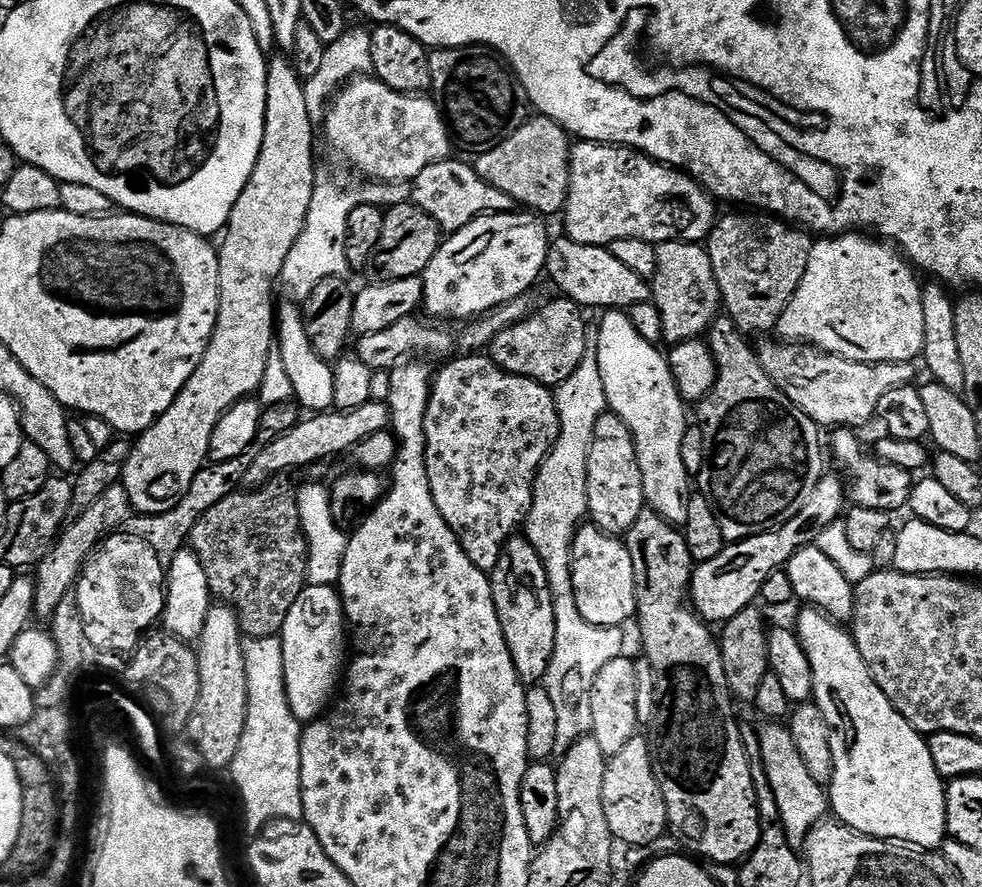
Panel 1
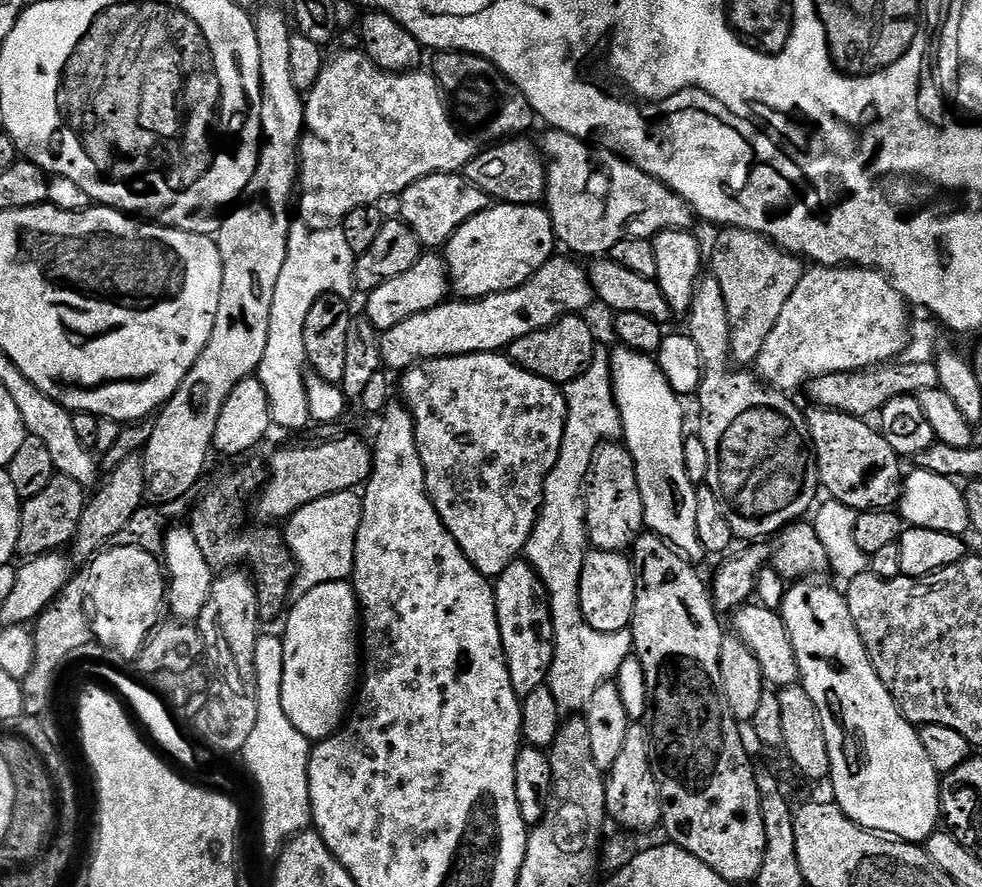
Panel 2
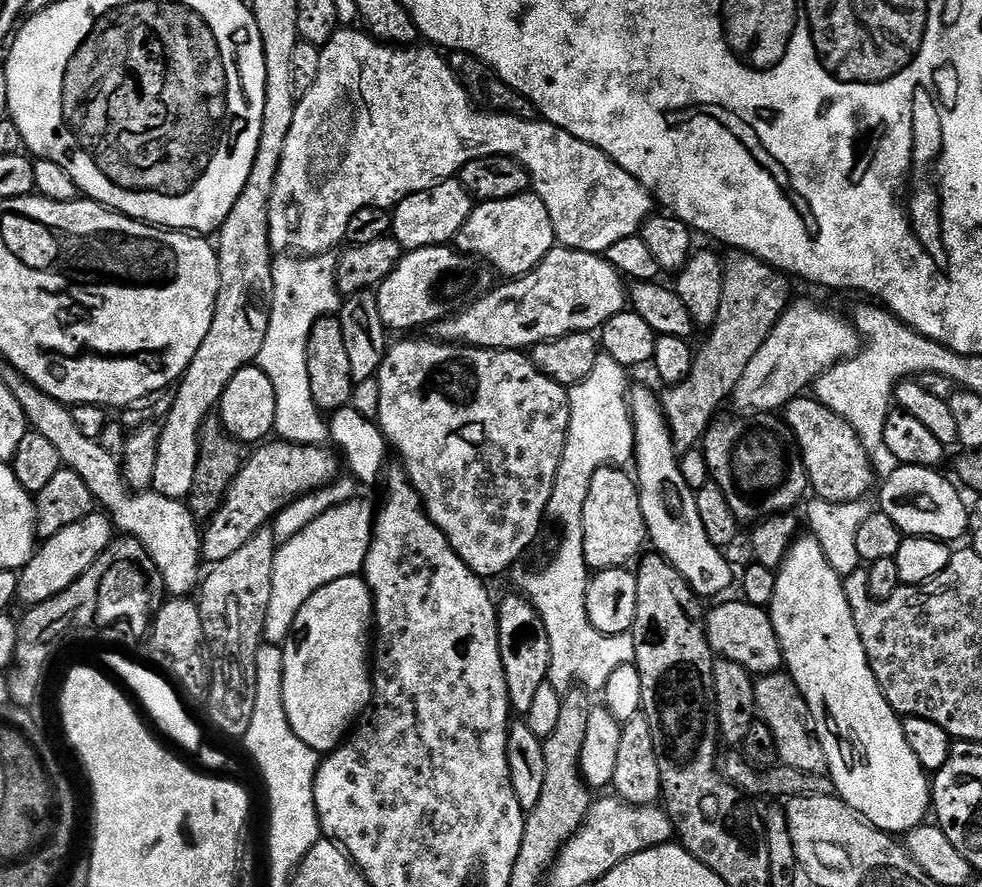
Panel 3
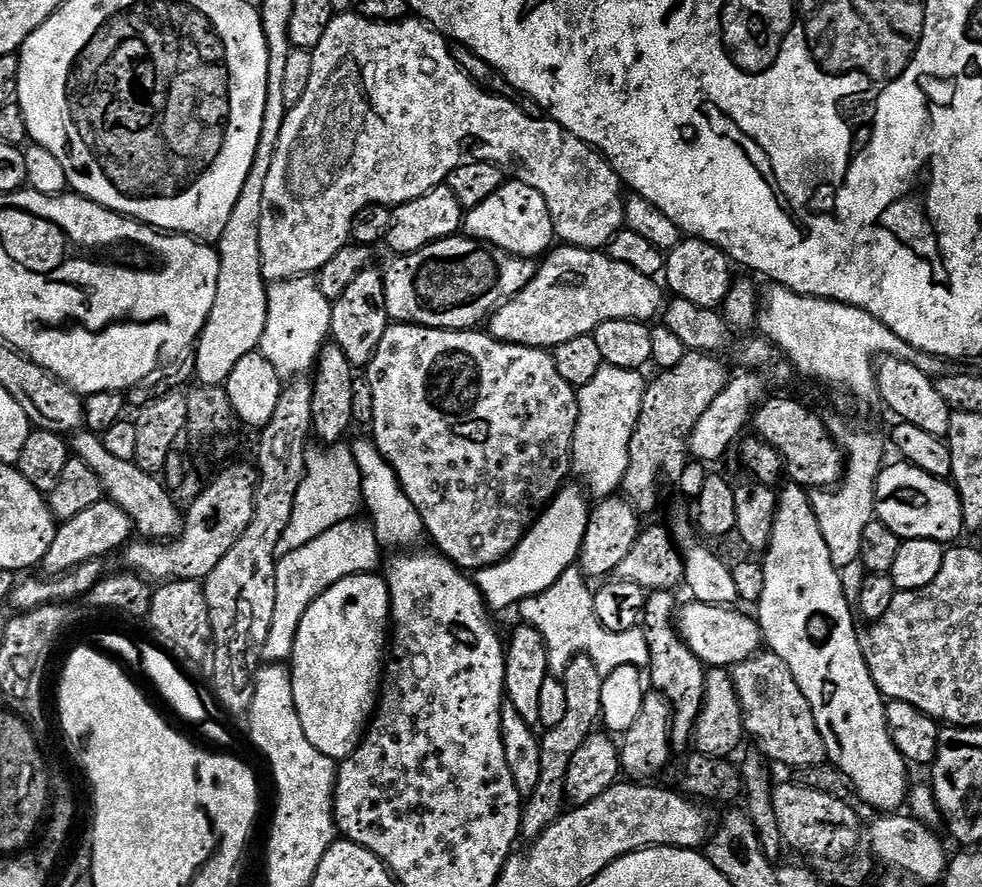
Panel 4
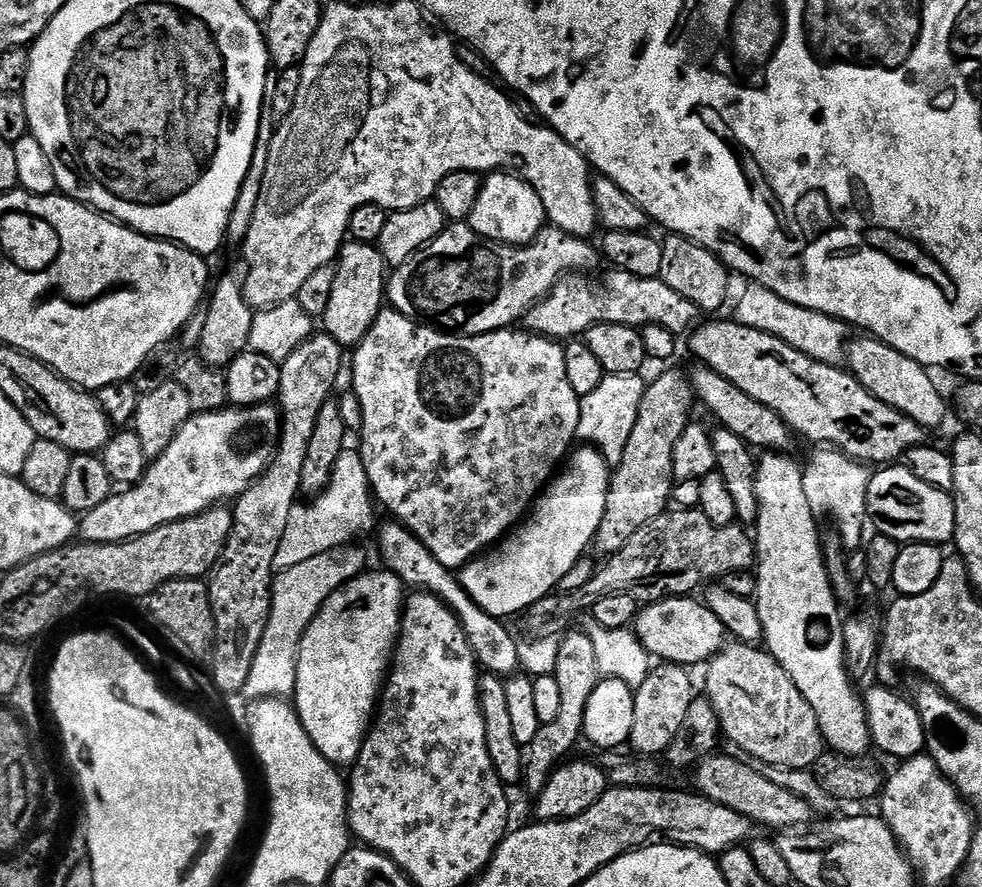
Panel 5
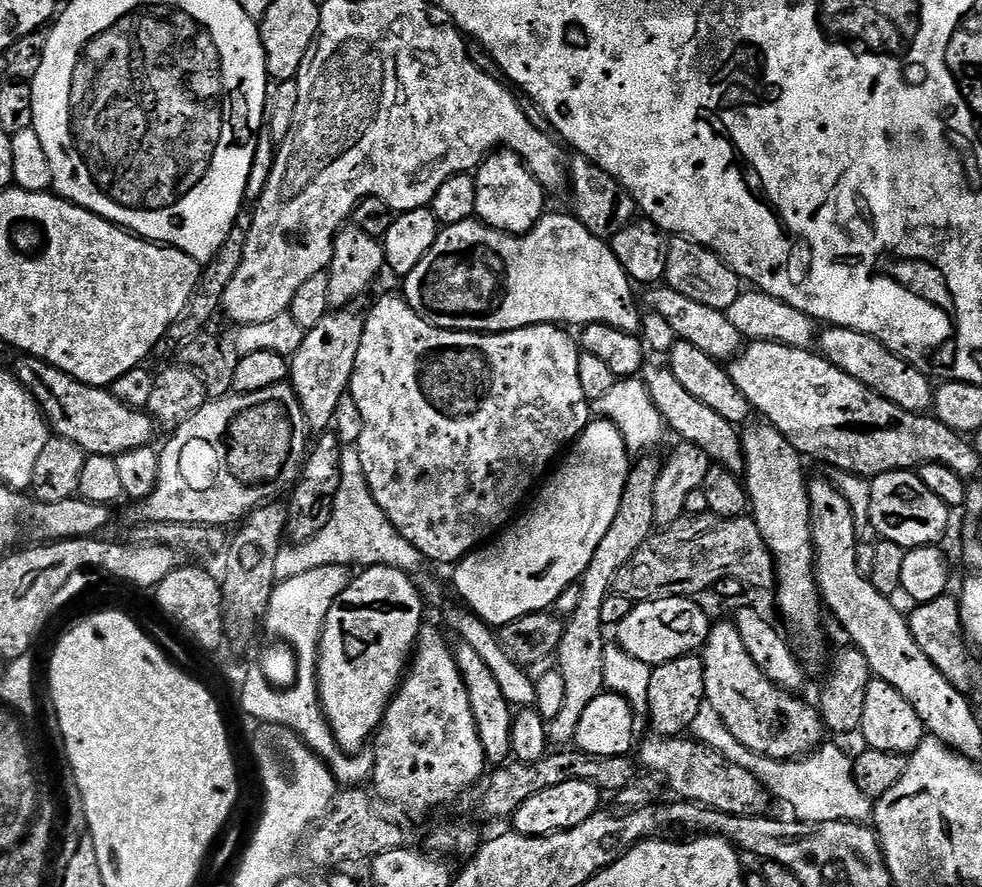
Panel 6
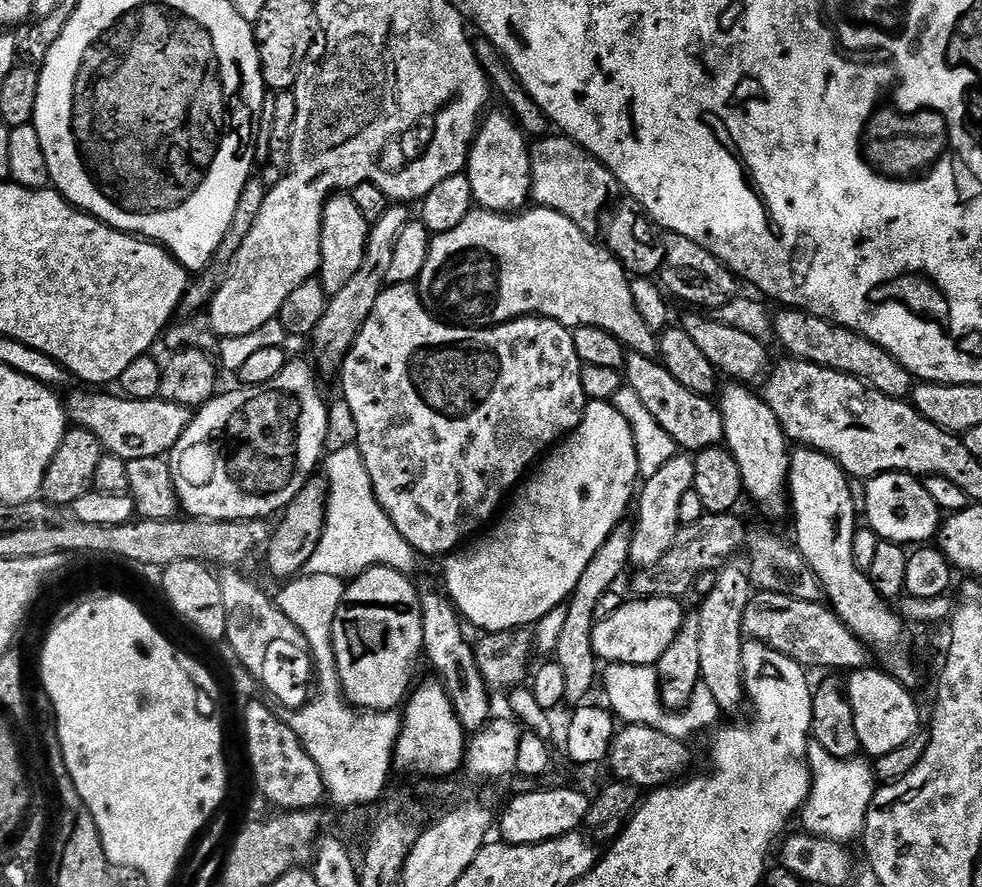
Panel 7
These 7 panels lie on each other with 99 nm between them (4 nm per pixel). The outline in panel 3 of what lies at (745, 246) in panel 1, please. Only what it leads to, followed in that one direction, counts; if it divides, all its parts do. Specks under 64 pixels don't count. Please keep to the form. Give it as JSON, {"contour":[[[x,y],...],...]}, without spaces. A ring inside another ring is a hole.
{"contour":[[[732,250],[727,254],[729,256],[725,255],[722,260],[724,265],[722,306],[718,306],[718,318],[714,327],[709,331],[713,332],[709,334],[708,341],[695,353],[690,374],[682,382],[671,385],[667,389],[668,393],[663,393],[662,396],[664,417],[676,451],[680,454],[690,451],[703,441],[704,433],[708,431],[713,421],[714,415],[712,414],[727,396],[729,399],[735,393],[742,373],[746,371],[746,366],[750,366],[750,358],[758,354],[762,342],[766,342],[766,338],[772,333],[772,327],[779,322],[781,314],[790,303],[788,292],[784,289],[785,277],[775,268],[748,252]]]}

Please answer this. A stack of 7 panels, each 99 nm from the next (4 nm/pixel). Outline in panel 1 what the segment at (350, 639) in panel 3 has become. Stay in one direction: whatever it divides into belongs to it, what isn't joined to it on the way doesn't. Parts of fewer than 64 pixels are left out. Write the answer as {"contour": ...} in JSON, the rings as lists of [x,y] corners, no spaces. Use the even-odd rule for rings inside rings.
{"contour":[[[309,583],[298,594],[294,606],[290,606],[284,629],[278,635],[284,651],[284,681],[290,710],[297,720],[311,722],[329,707],[346,660],[346,621],[339,591],[333,585]]]}

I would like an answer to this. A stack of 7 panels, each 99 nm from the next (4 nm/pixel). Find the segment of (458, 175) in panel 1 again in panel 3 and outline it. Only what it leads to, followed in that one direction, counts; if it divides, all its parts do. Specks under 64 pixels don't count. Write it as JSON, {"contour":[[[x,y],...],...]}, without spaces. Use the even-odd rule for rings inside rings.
{"contour":[[[459,179],[441,180],[432,188],[411,192],[395,204],[390,212],[392,218],[390,235],[400,243],[404,252],[451,245],[462,230],[462,226],[466,226],[473,207],[472,195],[460,185]]]}

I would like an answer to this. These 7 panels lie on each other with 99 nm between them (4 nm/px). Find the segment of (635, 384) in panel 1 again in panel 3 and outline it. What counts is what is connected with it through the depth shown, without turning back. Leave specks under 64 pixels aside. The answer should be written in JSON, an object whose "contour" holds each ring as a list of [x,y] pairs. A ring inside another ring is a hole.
{"contour":[[[633,387],[630,392],[632,425],[636,439],[634,453],[634,479],[640,489],[640,509],[644,515],[644,525],[648,540],[655,551],[682,574],[684,581],[701,598],[723,597],[732,584],[732,568],[728,565],[725,553],[706,538],[706,528],[698,514],[698,502],[693,488],[686,486],[682,478],[680,456],[676,451],[668,423],[664,417],[662,400],[648,388]]]}

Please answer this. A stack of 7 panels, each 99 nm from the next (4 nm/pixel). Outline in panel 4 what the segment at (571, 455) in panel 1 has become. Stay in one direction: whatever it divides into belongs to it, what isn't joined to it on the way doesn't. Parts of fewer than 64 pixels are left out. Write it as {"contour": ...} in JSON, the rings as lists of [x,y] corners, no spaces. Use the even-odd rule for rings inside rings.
{"contour":[[[605,366],[600,368],[598,374],[594,374],[594,378],[590,378],[590,382],[586,382],[586,386],[579,388],[576,393],[578,422],[572,443],[572,467],[575,475],[580,475],[581,482],[579,481],[579,483],[586,489],[589,497],[607,498],[623,485],[630,452],[630,438],[634,434],[634,426],[638,422],[638,414],[642,410],[642,398],[646,387],[644,374],[643,371],[635,368]],[[579,567],[567,568],[542,594],[528,596],[518,605],[520,616],[527,627],[540,632],[544,645],[548,647],[548,671],[553,677],[563,677],[568,663],[575,656],[589,656],[600,673],[607,674],[617,670],[620,666],[632,666],[639,670],[649,667],[652,655],[643,631],[611,632],[598,622],[594,602],[593,589],[587,588],[586,577]]]}

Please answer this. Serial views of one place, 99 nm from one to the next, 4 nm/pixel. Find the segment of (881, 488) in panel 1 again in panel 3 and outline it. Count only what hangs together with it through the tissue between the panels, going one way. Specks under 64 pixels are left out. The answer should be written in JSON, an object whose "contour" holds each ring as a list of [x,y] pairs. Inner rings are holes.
{"contour":[[[801,394],[789,404],[785,404],[782,416],[804,460],[804,473],[808,476],[811,491],[816,491],[821,501],[830,504],[850,504],[854,500],[867,497],[872,483],[874,488],[877,480],[872,473],[869,449],[865,448],[854,429],[840,426],[840,429],[832,428],[828,432],[828,408],[808,394]]]}

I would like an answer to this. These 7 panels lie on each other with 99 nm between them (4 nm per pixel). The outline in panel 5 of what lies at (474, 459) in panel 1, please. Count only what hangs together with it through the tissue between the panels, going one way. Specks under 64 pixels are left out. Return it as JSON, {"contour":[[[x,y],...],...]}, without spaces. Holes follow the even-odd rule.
{"contour":[[[385,310],[378,314],[374,326],[370,326],[366,338],[362,338],[362,342],[356,345],[350,356],[350,368],[352,364],[350,388],[358,394],[358,402],[362,402],[358,455],[366,466],[372,495],[382,508],[384,506],[393,512],[396,515],[393,517],[399,523],[406,525],[424,543],[426,550],[430,550],[430,554],[434,554],[434,558],[438,558],[442,566],[453,570],[459,570],[471,560],[487,553],[529,515],[530,509],[549,481],[557,475],[558,469],[565,463],[566,457],[573,451],[578,440],[576,431],[580,421],[582,398],[574,394],[574,389],[570,387],[570,378],[566,378],[565,345],[527,330],[516,331],[488,332],[485,336],[457,336],[425,326],[409,316],[402,315],[401,312]]]}

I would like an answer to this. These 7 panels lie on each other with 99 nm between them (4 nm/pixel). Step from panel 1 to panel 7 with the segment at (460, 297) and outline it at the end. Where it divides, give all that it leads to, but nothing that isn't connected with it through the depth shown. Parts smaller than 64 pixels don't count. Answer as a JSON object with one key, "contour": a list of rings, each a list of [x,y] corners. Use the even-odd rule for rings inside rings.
{"contour":[[[511,115],[483,117],[479,125],[476,138],[472,142],[472,149],[468,152],[466,174],[470,178],[470,190],[474,190],[476,204],[485,212],[502,212],[515,214],[527,209],[532,195],[532,154],[530,140],[523,128],[516,123]]]}

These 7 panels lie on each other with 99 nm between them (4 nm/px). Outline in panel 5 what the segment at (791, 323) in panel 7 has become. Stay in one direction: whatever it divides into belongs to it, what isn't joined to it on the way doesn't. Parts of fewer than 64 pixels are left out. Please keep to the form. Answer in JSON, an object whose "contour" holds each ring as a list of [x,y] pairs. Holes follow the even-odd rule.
{"contour":[[[860,334],[857,338],[849,339],[846,345],[846,368],[855,376],[856,381],[874,398],[886,402],[886,406],[894,406],[906,418],[914,418],[918,426],[926,430],[940,428],[950,416],[950,404],[944,401],[944,396],[940,393],[938,385],[932,381],[933,373],[924,365],[914,362],[914,358],[906,358],[898,350],[894,350],[889,344],[884,344],[867,334]]]}

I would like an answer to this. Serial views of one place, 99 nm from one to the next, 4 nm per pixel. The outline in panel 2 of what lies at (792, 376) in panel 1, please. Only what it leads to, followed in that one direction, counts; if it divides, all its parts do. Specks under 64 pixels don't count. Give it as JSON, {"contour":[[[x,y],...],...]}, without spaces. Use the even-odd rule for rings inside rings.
{"contour":[[[896,362],[891,366],[880,366],[875,370],[861,370],[858,372],[835,372],[829,376],[817,376],[806,384],[806,393],[813,401],[813,405],[836,412],[848,412],[852,418],[868,418],[868,415],[879,413],[890,398],[895,396],[916,396],[926,390],[939,388],[938,370],[933,362]]]}

